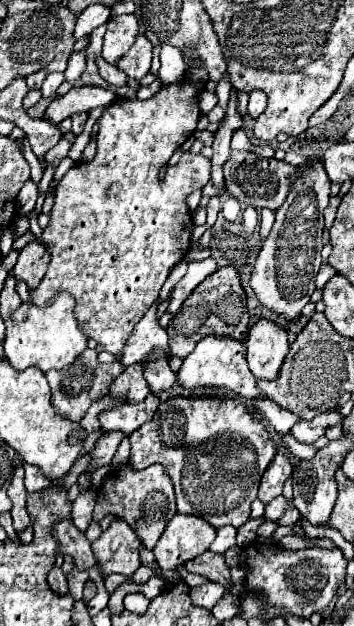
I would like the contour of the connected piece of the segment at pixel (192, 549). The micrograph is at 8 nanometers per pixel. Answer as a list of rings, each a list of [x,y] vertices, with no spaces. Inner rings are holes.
[[[175,515],[167,527],[163,537],[157,541],[153,553],[161,567],[169,569],[175,565],[183,565],[189,559],[195,559],[215,539],[215,529],[195,515]]]

